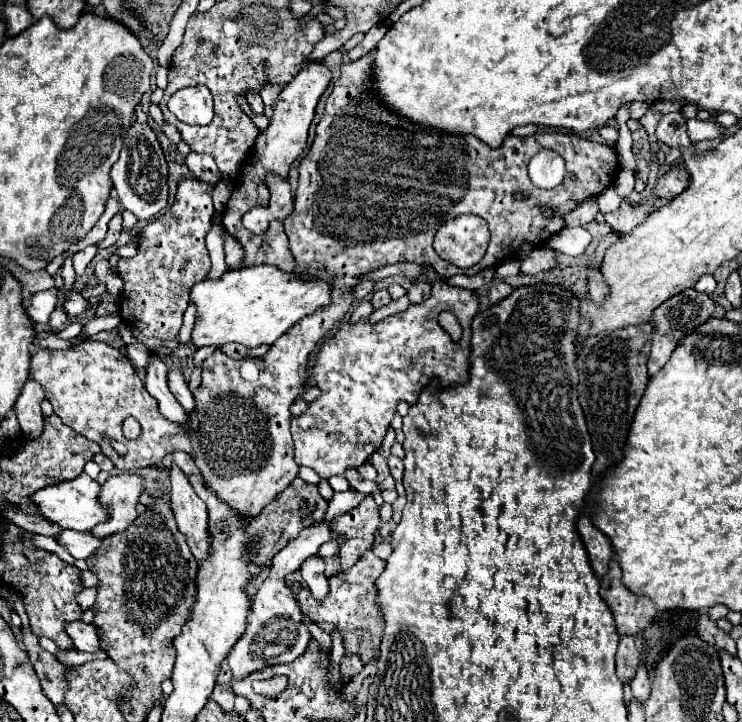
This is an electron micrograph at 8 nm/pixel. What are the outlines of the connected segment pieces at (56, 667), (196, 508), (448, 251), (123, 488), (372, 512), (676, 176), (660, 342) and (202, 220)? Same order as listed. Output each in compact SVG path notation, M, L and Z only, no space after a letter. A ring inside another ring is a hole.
M31 631L23 633L23 641L29 653L29 659L35 667L35 673L43 685L45 695L55 703L55 705L63 705L63 697L67 693L67 673L69 667L63 665L61 661L57 661L55 655L51 655L49 651L39 647L37 637Z
M171 465L171 509L191 553L197 561L203 561L209 551L207 507L195 489L191 489L187 475L181 469L175 469L175 465Z
M459 215L445 221L433 241L433 248L441 258L463 269L477 265L487 245L487 223L475 215Z
M121 473L117 477L109 477L101 487L99 499L111 507L111 517L107 523L97 525L93 533L97 537L107 537L127 529L137 517L137 503L143 491L143 477L137 473Z
M367 495L355 509L343 513L333 521L333 533L347 535L347 541L339 549L341 569L349 569L355 561L373 547L375 533L379 529L379 507L373 501L373 495Z
M677 165L657 181L655 195L665 197L665 199L673 199L685 191L685 187L689 185L689 179L691 179L691 175L687 173L687 167Z
M653 333L653 347L651 347L651 355L649 355L649 377L653 377L655 373L659 373L659 369L669 361L671 353L675 351L675 341L669 337L663 337L659 333Z
M195 177L183 179L177 187L175 203L139 231L139 253L131 259L123 259L123 265L117 265L119 277L125 281L119 313L125 323L139 329L145 337L173 339L183 325L183 311L189 303L191 285L207 277L211 263L205 235L211 229L215 213L209 191L209 183L201 183Z

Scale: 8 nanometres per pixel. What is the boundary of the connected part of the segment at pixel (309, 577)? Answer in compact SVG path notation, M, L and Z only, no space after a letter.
M313 555L309 557L303 565L301 565L301 575L303 581L307 583L307 587L311 589L315 599L323 599L329 593L329 583L325 577L325 561L321 555Z

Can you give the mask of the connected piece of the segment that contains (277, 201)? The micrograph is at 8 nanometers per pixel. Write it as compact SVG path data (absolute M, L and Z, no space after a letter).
M267 173L265 183L271 191L271 209L277 215L275 219L285 219L293 209L293 195L291 195L289 181L275 177L275 173Z

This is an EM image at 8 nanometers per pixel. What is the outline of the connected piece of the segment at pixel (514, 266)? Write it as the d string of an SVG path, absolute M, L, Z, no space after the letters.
M510 259L503 261L497 268L493 279L502 280L508 276L515 276L520 272L520 260Z

